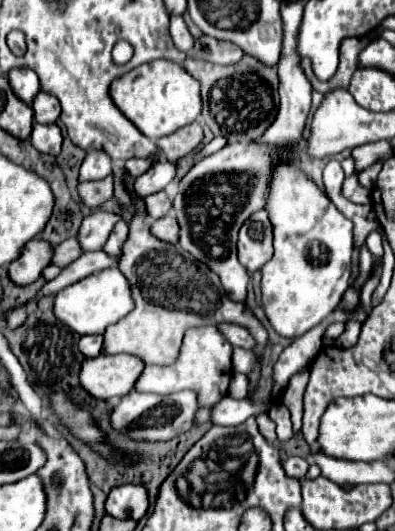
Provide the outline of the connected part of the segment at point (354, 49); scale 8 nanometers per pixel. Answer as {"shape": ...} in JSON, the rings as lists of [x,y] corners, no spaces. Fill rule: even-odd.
{"shape":[[[366,36],[344,38],[344,42],[340,46],[340,66],[338,66],[338,72],[328,82],[320,82],[314,76],[312,78],[308,76],[308,80],[312,84],[312,90],[316,90],[316,92],[320,92],[324,96],[326,92],[332,92],[336,88],[348,88],[348,84],[352,80],[352,74],[358,68],[358,54],[362,52],[362,48],[366,44],[368,44]]]}

